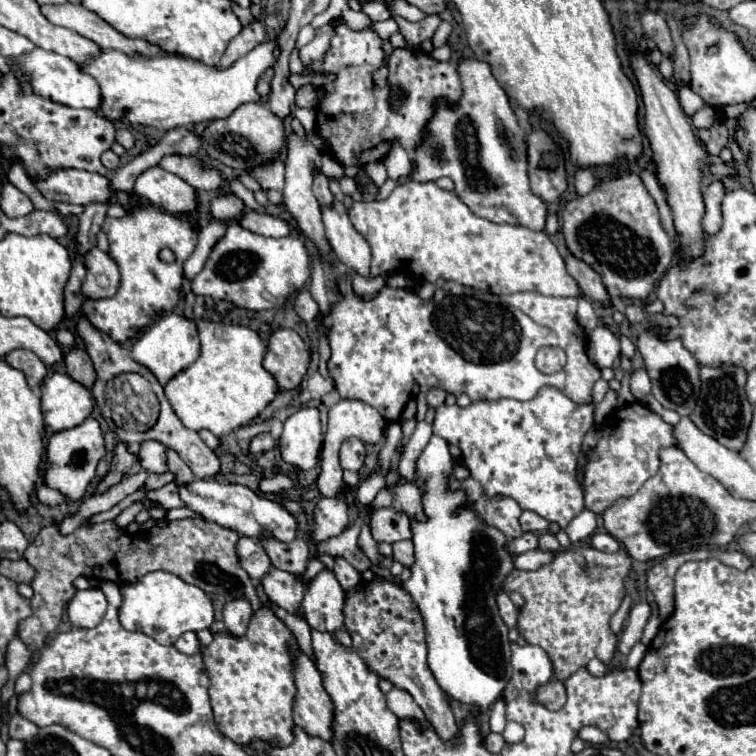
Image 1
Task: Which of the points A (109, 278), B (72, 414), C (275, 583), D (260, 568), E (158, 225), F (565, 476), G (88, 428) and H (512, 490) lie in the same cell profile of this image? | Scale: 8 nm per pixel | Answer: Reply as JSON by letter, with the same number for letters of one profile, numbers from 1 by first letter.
{"A":1,"B":2,"C":3,"D":4,"E":5,"F":6,"G":7,"H":6}

